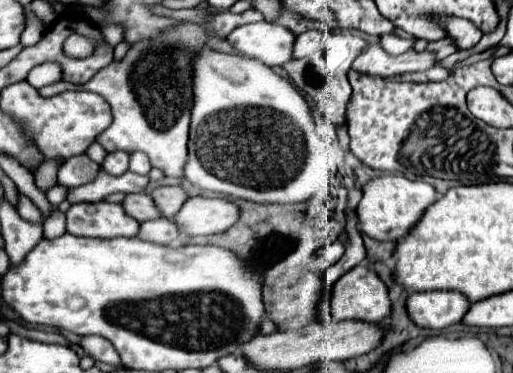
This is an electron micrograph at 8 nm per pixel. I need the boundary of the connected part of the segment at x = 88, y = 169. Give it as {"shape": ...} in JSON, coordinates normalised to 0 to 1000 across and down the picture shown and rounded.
{"shape":[[[166,413],[158,418],[142,418],[135,429],[127,429],[111,461],[111,493],[131,499],[131,504],[150,504],[158,493],[181,488],[181,477],[189,477],[197,445],[181,429],[173,429]]]}

